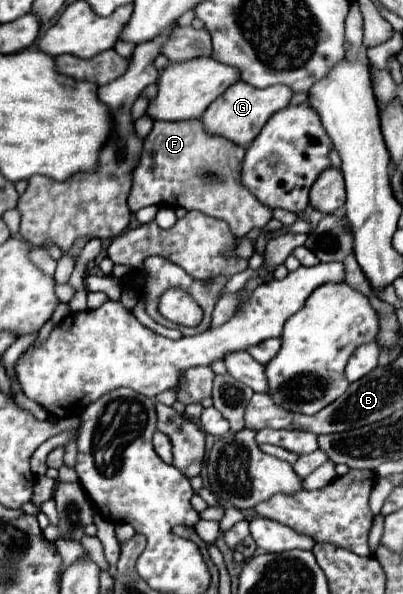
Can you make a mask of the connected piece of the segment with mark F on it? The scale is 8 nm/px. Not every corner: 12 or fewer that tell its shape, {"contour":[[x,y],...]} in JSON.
{"contour":[[200,119],[154,121],[128,197],[198,209],[236,237],[272,209],[244,151]]}

